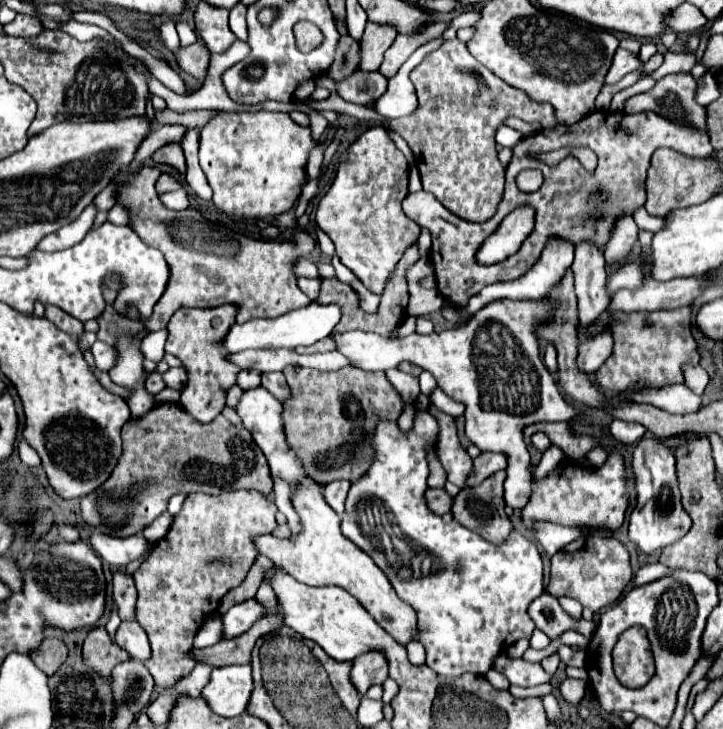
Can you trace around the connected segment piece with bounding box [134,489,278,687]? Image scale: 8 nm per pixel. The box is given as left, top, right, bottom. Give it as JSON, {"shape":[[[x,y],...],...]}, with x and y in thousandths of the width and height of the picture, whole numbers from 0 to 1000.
{"shape":[[[315,674],[304,679],[285,679],[285,676],[263,676],[254,684],[252,701],[238,712],[238,720],[224,737],[205,767],[191,778],[185,786],[188,808],[191,808],[191,830],[188,846],[191,855],[199,860],[210,888],[210,904],[202,907],[205,920],[210,923],[216,937],[227,942],[238,942],[243,931],[260,926],[271,909],[263,907],[260,893],[266,893],[266,877],[282,846],[293,844],[302,835],[304,822],[324,805],[329,805],[343,781],[349,778],[351,767],[357,764],[354,753],[349,753],[349,737],[360,731],[376,731],[382,726],[382,693],[362,676],[354,674]]]}

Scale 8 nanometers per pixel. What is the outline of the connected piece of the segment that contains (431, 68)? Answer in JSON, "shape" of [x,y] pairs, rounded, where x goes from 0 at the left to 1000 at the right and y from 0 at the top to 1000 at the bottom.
{"shape":[[[636,53],[614,56],[603,70],[592,73],[586,84],[567,100],[567,111],[573,114],[578,130],[575,152],[564,160],[534,166],[567,199],[575,215],[575,229],[581,235],[586,262],[598,265],[620,289],[645,303],[658,306],[675,303],[686,289],[686,281],[692,278],[697,262],[697,226],[686,213],[686,193],[683,193],[686,177],[703,160],[716,160],[730,169],[747,169],[752,177],[766,177],[772,171],[766,147],[758,141],[741,141],[730,136],[730,130],[722,128],[719,122],[711,122],[697,111],[692,111],[683,100],[678,100],[647,73],[645,62]]]}

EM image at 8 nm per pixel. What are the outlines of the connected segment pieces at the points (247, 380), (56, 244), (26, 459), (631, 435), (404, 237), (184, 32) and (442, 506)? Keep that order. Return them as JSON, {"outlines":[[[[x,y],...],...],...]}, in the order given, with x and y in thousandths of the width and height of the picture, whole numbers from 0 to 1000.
{"outlines":[[[[332,509],[326,523],[329,523],[329,531],[335,531],[335,534],[357,531],[360,528],[360,512],[357,509]]],[[[122,281],[100,309],[91,309],[86,314],[64,322],[50,336],[50,342],[64,344],[64,347],[75,347],[75,344],[86,344],[86,342],[94,342],[94,339],[111,333],[111,325],[116,325],[122,320],[122,314],[124,314],[124,309],[130,303],[130,295],[133,295],[130,281]]],[[[36,605],[25,608],[25,621],[28,621],[28,630],[33,638],[39,638],[39,641],[55,641],[58,638],[55,624]]],[[[849,575],[841,588],[844,588],[846,599],[860,610],[874,610],[882,602],[888,602],[893,594],[893,588],[885,580],[866,580],[866,578],[855,578],[855,575]]],[[[528,171],[512,174],[506,182],[501,182],[479,207],[479,221],[467,226],[465,246],[456,257],[456,262],[443,273],[437,287],[437,309],[459,328],[465,336],[465,350],[470,358],[498,383],[515,402],[526,405],[531,396],[534,383],[545,372],[548,361],[559,350],[559,344],[578,328],[581,309],[570,300],[564,300],[553,284],[556,273],[564,267],[564,221],[553,204],[542,196],[542,191],[534,185],[534,177]]],[[[243,32],[243,41],[249,53],[249,59],[252,59],[252,64],[257,64],[257,62],[266,62],[266,59],[272,56],[272,47],[263,34],[257,34],[257,32]]],[[[592,671],[589,684],[592,684],[592,693],[609,706],[620,704],[625,698],[625,690],[628,690],[628,682],[622,682],[614,671]]]]}

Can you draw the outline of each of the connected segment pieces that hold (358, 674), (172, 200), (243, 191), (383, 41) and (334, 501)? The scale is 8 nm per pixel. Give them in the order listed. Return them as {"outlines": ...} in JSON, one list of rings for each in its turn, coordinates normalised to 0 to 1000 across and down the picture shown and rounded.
{"outlines":[[[[515,890],[490,904],[487,915],[487,937],[492,940],[495,951],[503,953],[509,942],[520,937],[531,937],[537,929],[537,904],[528,893]]],[[[246,259],[246,262],[238,262],[238,265],[227,265],[227,267],[221,267],[221,273],[232,287],[249,289],[249,287],[260,284],[260,267],[257,267],[254,259]]],[[[304,152],[277,177],[277,226],[296,262],[296,281],[321,298],[365,300],[396,292],[412,276],[418,257],[426,248],[423,226],[429,207],[440,199],[429,174],[404,166],[398,155],[387,152]]],[[[509,29],[506,40],[503,40],[503,48],[498,53],[498,62],[501,62],[498,95],[520,97],[528,86],[531,70],[542,62],[548,45],[550,43],[542,34],[523,34],[523,32]]],[[[465,658],[450,665],[447,676],[450,687],[454,687],[454,693],[470,706],[476,701],[473,693],[476,693],[476,682],[481,676],[481,663],[479,663],[479,658]]]]}

